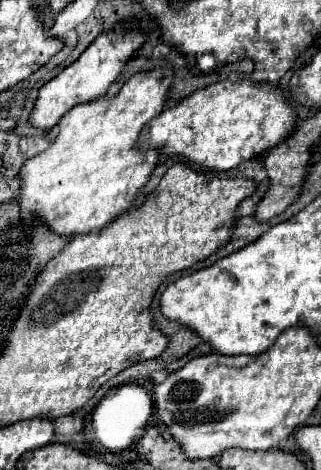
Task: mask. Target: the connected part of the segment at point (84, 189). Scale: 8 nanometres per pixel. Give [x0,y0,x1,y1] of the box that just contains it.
[20,66,174,236]

